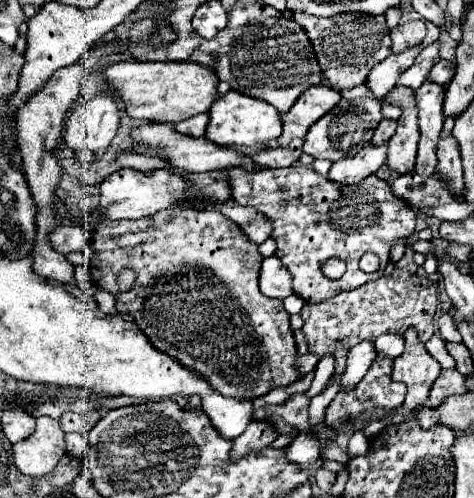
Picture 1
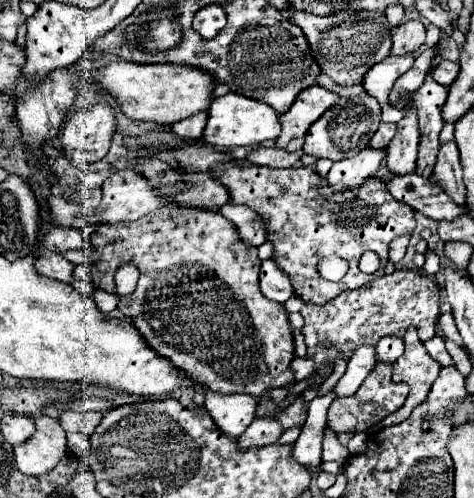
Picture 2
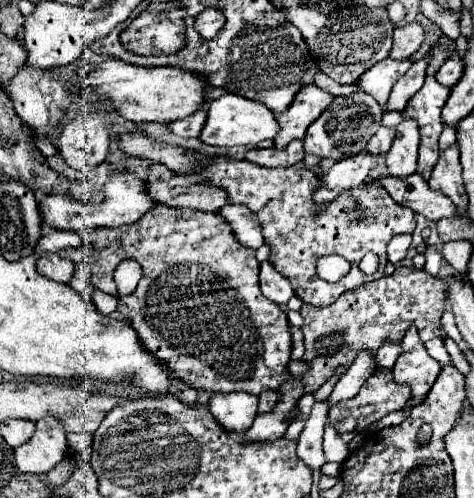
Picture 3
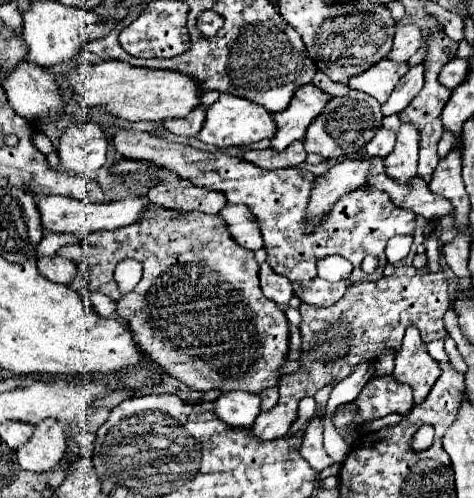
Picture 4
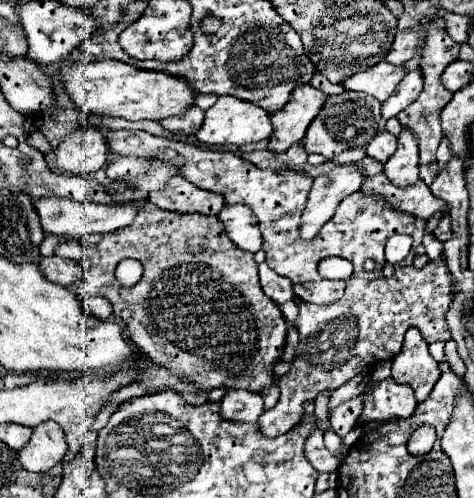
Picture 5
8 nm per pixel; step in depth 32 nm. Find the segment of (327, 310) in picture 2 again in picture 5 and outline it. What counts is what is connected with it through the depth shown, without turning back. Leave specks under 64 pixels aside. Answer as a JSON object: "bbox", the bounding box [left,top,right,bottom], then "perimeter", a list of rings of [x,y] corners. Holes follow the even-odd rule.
{"bbox":[258,258,452,436],"perimeter":[[[440,258],[428,262],[420,270],[414,266],[398,266],[390,278],[350,278],[344,296],[330,304],[300,302],[300,314],[294,324],[300,344],[294,352],[290,372],[278,378],[278,404],[272,410],[266,410],[258,420],[264,434],[280,436],[288,432],[304,416],[304,404],[308,400],[314,402],[320,392],[332,394],[364,368],[396,356],[402,350],[404,334],[410,326],[418,328],[428,344],[450,340],[452,336],[444,318],[450,302],[452,278],[446,262]]]}

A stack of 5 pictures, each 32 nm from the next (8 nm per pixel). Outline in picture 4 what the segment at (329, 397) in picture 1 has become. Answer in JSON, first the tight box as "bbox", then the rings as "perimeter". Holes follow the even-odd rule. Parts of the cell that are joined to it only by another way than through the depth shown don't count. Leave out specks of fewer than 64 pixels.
{"bbox":[300,416,334,472],"perimeter":[[[314,416],[308,422],[308,430],[304,434],[300,454],[304,456],[304,460],[308,460],[308,464],[316,472],[322,472],[324,468],[330,468],[334,464],[334,460],[326,454],[326,450],[322,446],[322,418],[320,416]]]}

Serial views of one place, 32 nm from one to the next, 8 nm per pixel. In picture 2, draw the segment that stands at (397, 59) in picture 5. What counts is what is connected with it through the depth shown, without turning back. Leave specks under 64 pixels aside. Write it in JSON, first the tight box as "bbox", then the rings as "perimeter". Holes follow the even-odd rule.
{"bbox":[392,20,426,56],"perimeter":[[[418,20],[404,22],[392,28],[392,42],[394,42],[392,56],[404,56],[418,50],[424,44],[424,34],[426,34],[426,28]]]}

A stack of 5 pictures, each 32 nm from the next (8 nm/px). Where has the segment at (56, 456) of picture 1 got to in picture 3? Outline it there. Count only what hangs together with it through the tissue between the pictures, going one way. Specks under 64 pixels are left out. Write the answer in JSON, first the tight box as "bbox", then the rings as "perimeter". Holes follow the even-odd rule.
{"bbox":[16,416,66,474],"perimeter":[[[46,416],[44,420],[36,422],[34,436],[16,448],[16,464],[22,472],[30,474],[44,474],[50,472],[66,454],[66,434],[62,424]]]}

